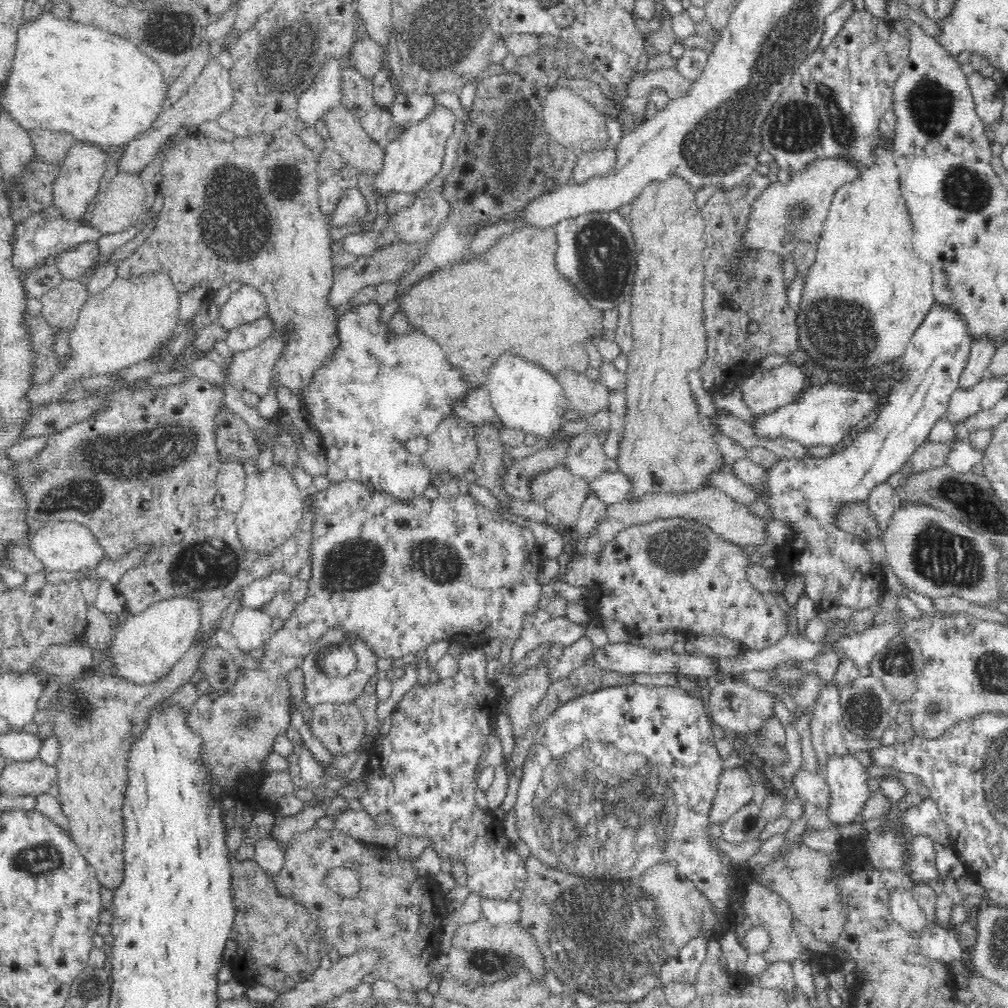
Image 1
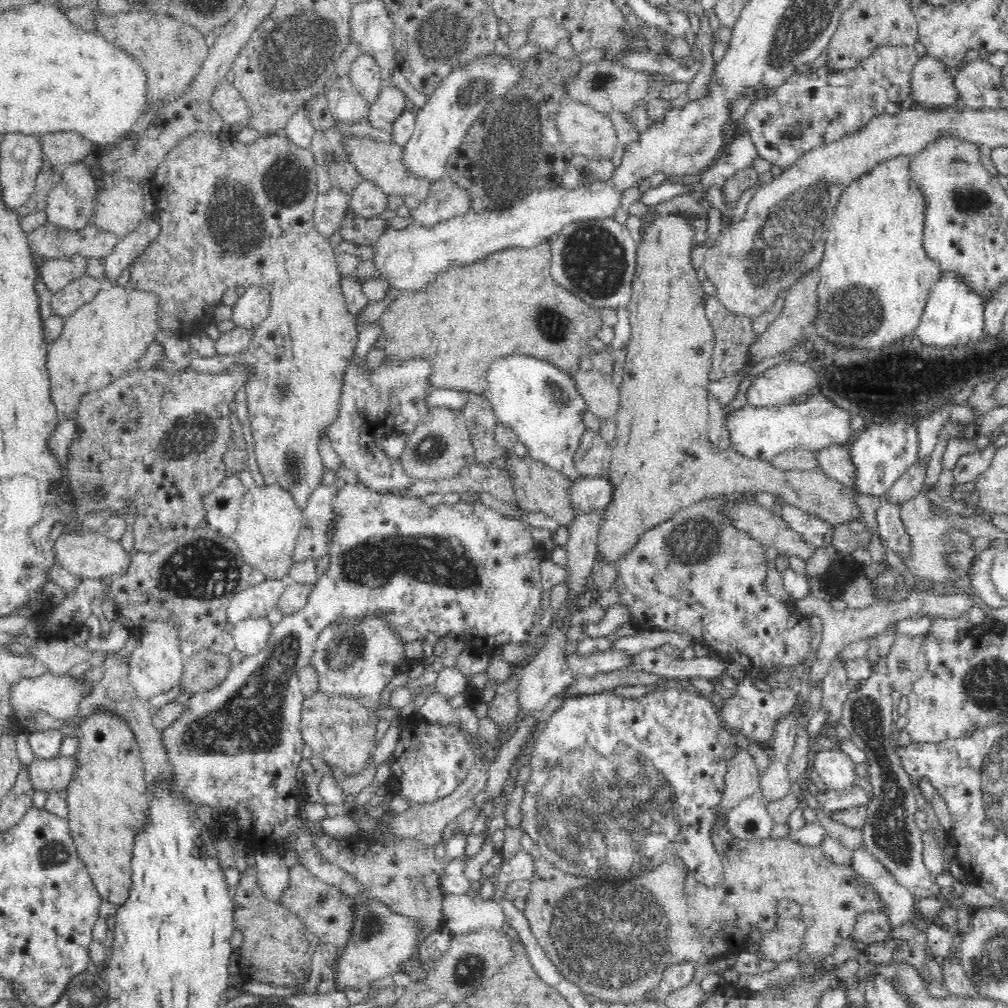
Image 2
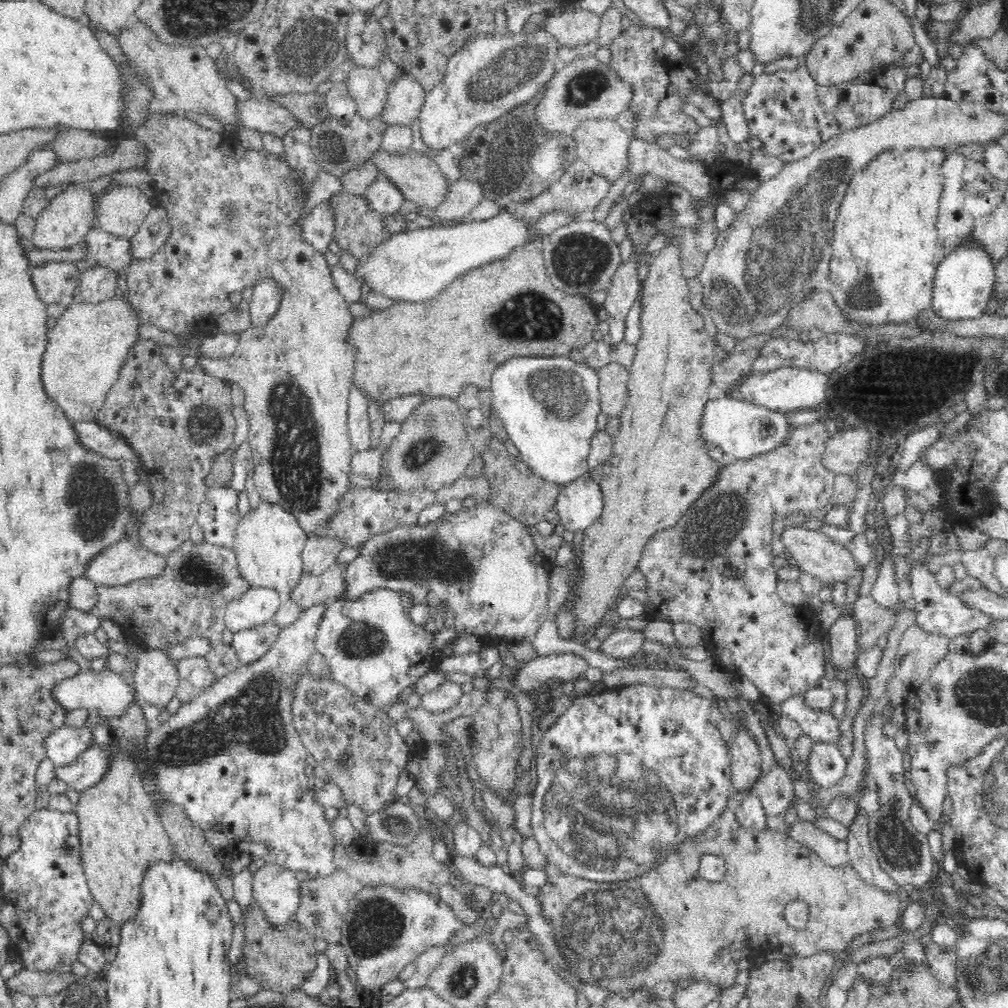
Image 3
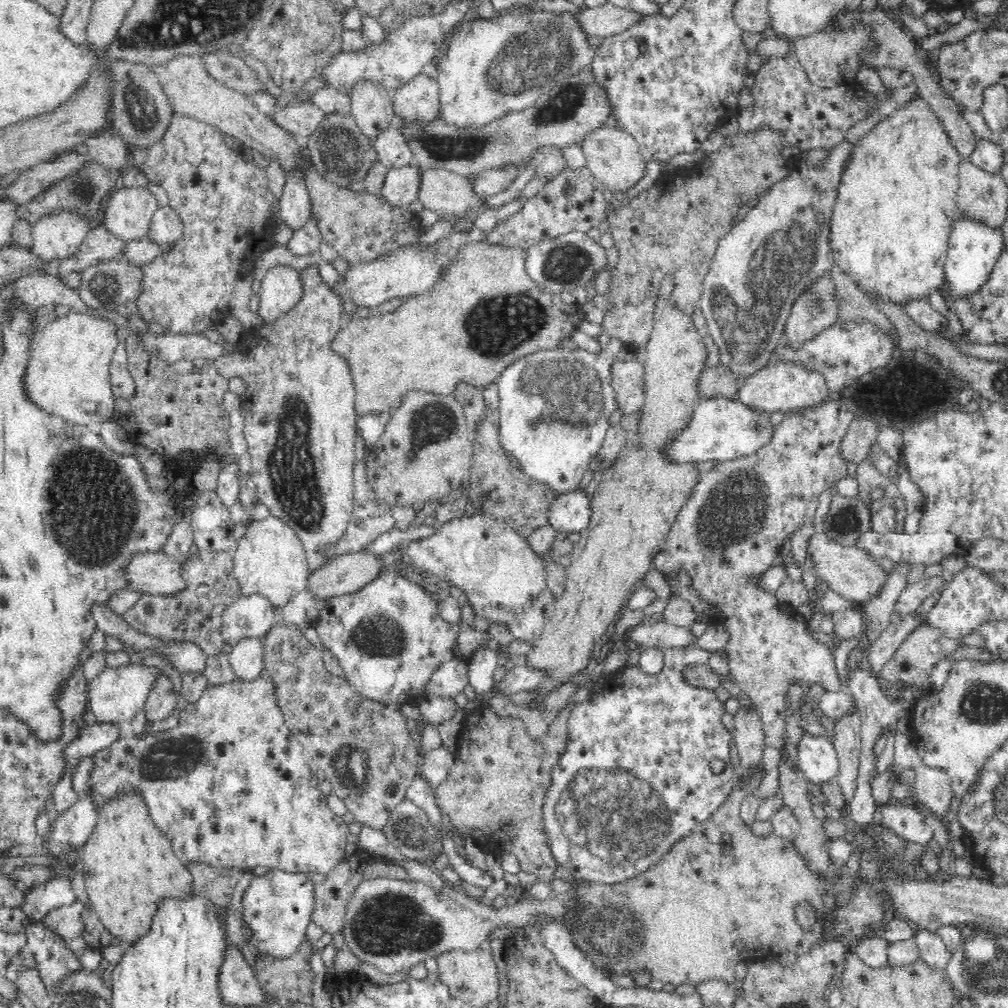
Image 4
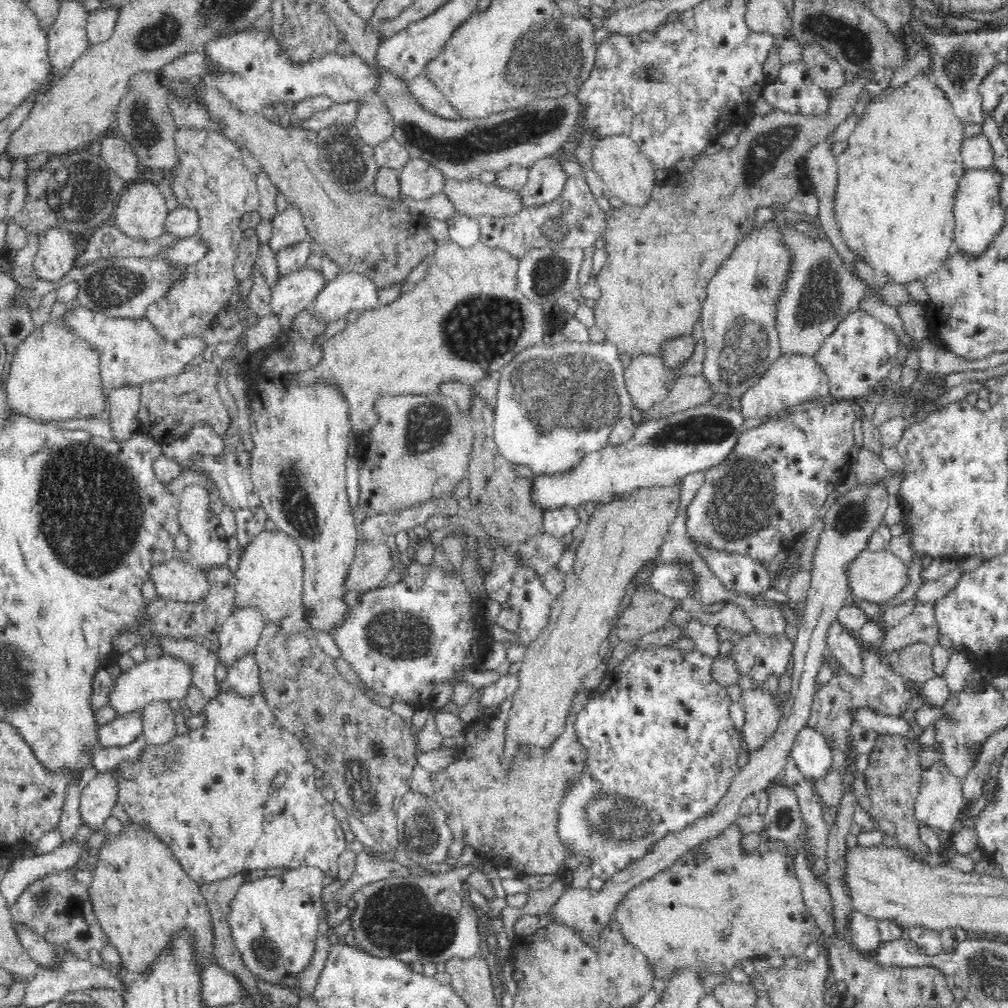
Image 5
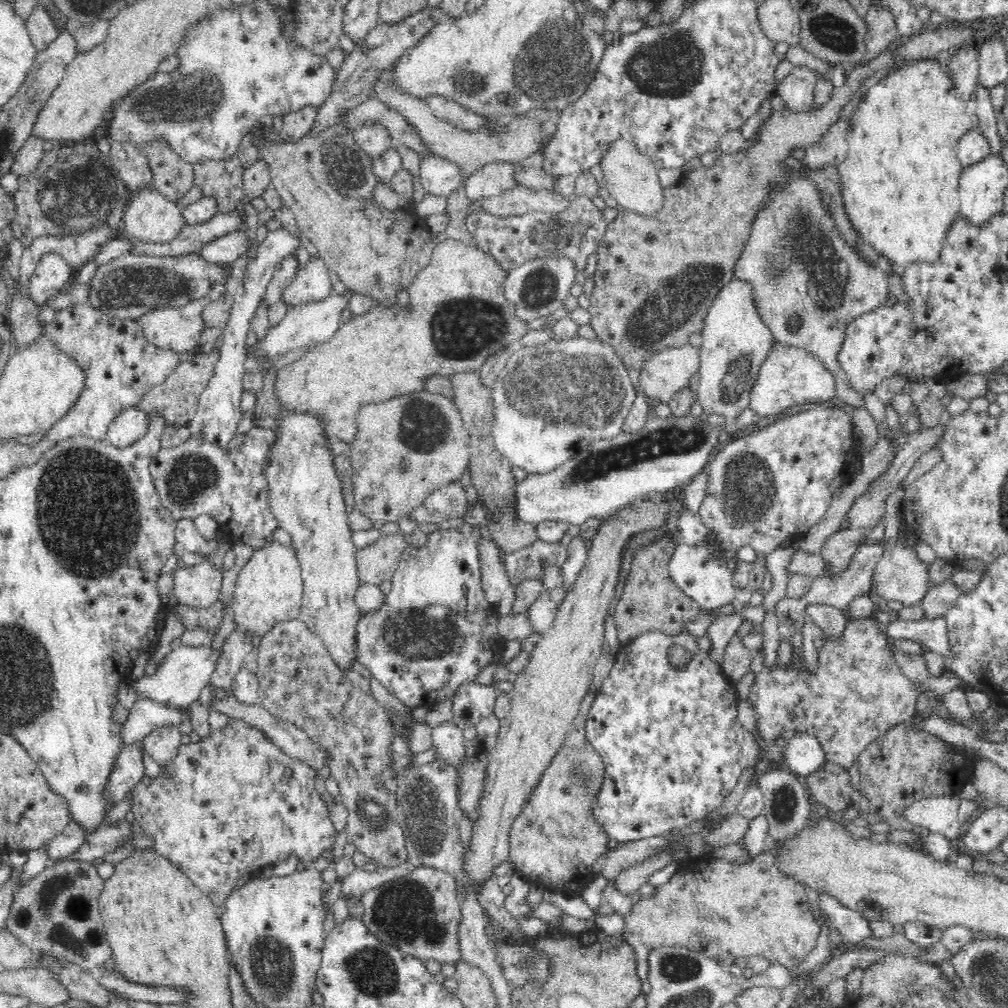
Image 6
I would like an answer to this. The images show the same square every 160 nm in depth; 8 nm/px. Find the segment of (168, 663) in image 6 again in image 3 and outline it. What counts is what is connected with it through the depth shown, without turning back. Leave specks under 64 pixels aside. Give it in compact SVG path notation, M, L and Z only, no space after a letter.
M114 671L108 672L80 672L74 676L56 681L49 690L52 700L62 708L66 713L74 712L78 708L85 708L89 711L96 710L101 712L103 716L112 718L112 716L120 716L124 712L124 708L135 700L134 688L132 681L126 679L121 674L114 674Z

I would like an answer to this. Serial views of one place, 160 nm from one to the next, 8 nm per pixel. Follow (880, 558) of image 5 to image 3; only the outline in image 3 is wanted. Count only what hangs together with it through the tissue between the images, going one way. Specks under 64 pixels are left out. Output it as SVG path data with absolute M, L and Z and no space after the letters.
M788 525L784 529L784 532L780 534L780 538L784 543L785 552L788 552L787 557L794 558L794 562L806 574L811 574L818 578L823 585L834 584L836 586L840 582L846 583L846 589L850 592L848 598L852 598L854 604L854 593L856 594L855 588L861 579L861 569L855 563L853 556L846 546L832 542L830 537L822 532Z

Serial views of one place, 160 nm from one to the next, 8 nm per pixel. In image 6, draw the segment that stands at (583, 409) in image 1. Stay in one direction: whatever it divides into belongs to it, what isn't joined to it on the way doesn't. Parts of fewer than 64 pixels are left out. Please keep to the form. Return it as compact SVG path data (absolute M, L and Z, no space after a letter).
M686 344L680 345L676 348L668 348L664 351L654 353L653 356L646 357L642 362L642 365L637 367L640 372L638 374L638 390L648 402L652 400L658 400L658 402L668 402L675 392L678 392L688 382L692 382L696 379L699 372L699 350L693 345Z

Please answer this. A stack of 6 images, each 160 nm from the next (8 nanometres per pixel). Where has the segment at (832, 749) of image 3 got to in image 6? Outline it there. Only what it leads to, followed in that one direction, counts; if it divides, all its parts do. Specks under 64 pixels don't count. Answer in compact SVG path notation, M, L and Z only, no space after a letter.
M797 733L790 738L784 757L788 771L799 779L817 772L827 762L822 744L806 733Z

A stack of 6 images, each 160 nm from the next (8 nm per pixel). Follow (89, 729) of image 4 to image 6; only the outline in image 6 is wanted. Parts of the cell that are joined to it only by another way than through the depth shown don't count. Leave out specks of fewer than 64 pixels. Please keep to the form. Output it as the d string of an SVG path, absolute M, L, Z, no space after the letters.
M140 697L130 710L124 724L120 724L122 748L143 743L144 738L162 726L177 726L189 719L185 710L170 709L160 702Z

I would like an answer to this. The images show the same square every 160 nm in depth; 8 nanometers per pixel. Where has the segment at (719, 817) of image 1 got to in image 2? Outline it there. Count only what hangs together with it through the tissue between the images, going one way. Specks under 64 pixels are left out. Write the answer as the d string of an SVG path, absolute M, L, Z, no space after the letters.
M738 745L734 756L727 762L724 790L717 812L727 814L742 800L756 794L759 789L759 770L754 758L743 745Z

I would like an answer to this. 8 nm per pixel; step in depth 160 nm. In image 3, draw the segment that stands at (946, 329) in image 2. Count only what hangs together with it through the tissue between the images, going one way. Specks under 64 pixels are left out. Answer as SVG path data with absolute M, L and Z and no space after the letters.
M976 245L962 247L948 253L945 260L938 266L932 286L932 302L929 311L941 322L963 322L964 320L979 319L986 315L987 308L993 296L995 268L986 253L982 253Z

